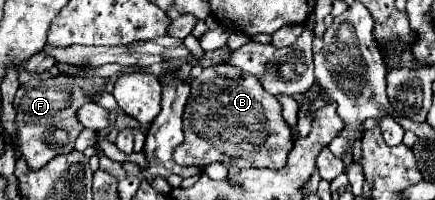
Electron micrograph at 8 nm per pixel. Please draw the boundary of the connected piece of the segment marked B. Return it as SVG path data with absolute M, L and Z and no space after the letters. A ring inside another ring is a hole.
M229 63L213 65L207 67L199 79L191 81L191 91L193 95L189 97L189 105L185 107L183 113L183 133L185 141L175 149L173 159L179 165L195 165L195 167L205 167L211 163L223 163L225 167L269 167L269 169L279 169L285 167L287 155L293 149L291 133L287 129L287 123L281 115L281 105L279 101L265 93L261 89L261 83L253 75L239 75L237 67Z

